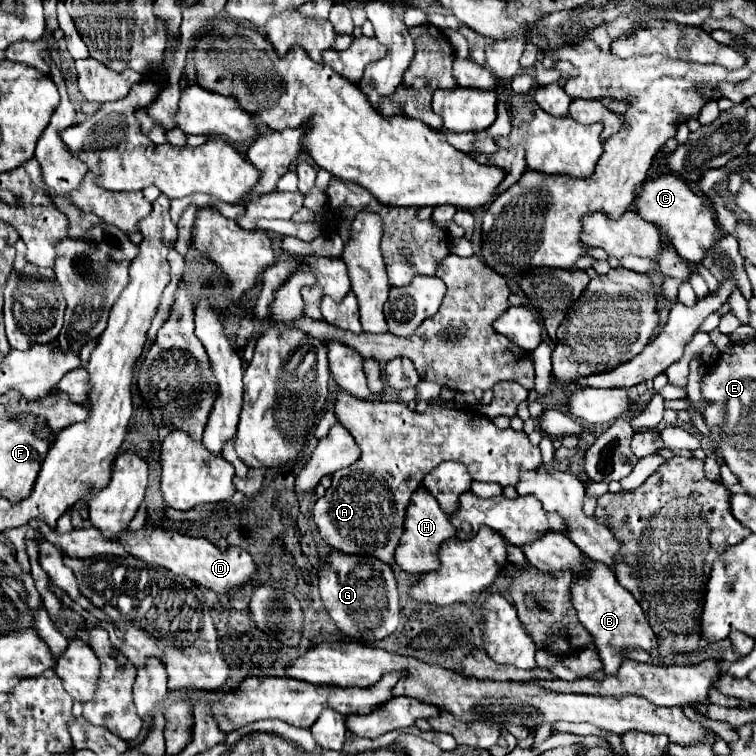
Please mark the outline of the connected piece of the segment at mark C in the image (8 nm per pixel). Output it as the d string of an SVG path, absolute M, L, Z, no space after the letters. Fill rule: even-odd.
M674 174L658 176L650 182L646 182L638 196L640 196L640 200L638 200L640 216L652 224L664 226L676 252L692 264L700 264L704 260L706 252L712 248L712 244L726 236L724 230L718 226L712 208L706 206L706 198L700 194L694 194L688 188L688 184Z

